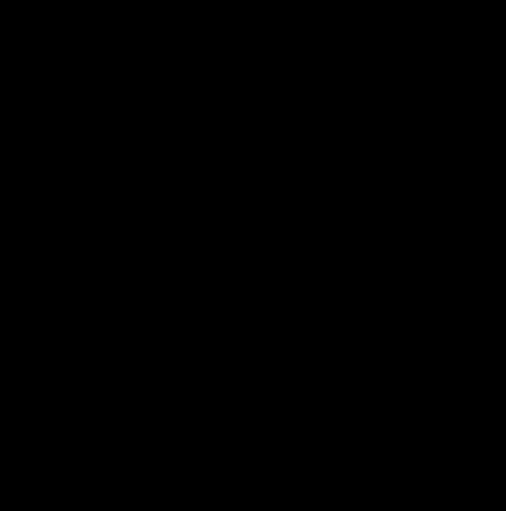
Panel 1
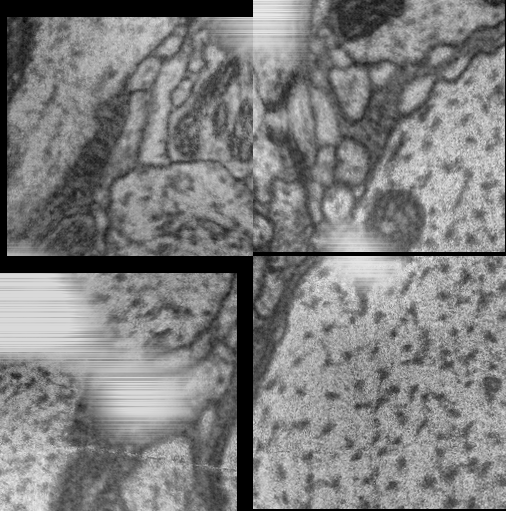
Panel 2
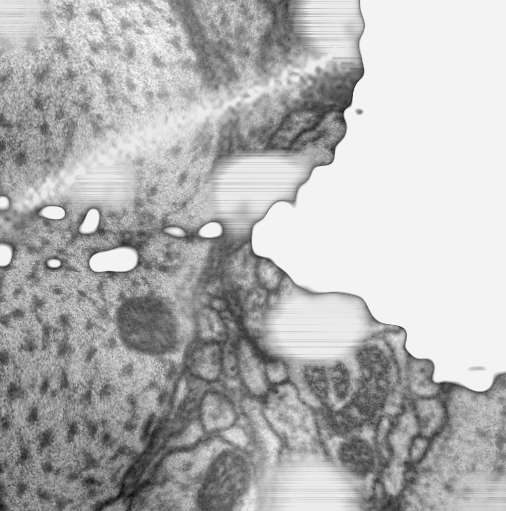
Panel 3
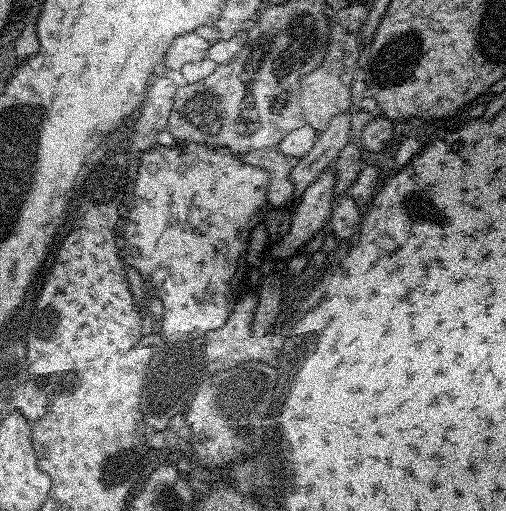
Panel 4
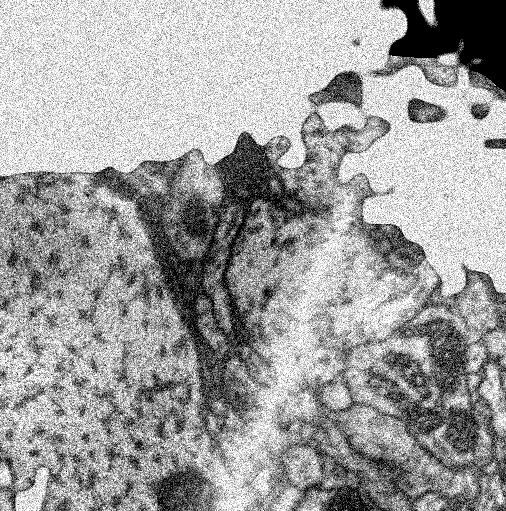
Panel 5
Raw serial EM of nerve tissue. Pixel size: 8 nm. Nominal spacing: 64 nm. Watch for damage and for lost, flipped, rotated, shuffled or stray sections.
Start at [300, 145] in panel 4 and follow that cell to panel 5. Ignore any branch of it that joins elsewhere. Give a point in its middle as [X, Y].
[331, 395]

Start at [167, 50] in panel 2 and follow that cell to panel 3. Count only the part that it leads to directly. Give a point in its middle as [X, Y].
[417, 446]

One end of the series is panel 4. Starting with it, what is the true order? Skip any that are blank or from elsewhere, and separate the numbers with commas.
4, 5, 3, 2

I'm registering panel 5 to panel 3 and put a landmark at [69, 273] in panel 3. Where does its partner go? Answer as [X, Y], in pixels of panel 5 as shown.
[97, 481]

